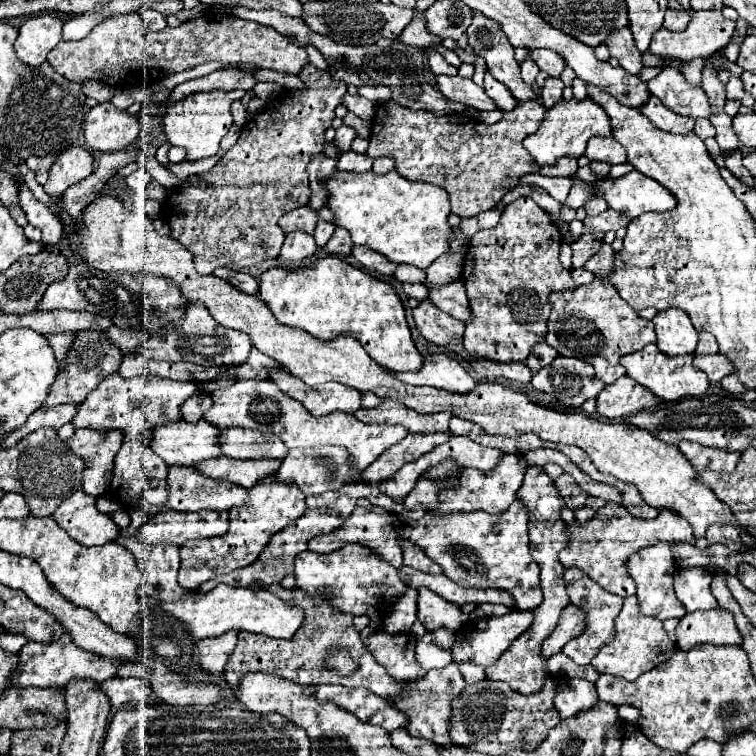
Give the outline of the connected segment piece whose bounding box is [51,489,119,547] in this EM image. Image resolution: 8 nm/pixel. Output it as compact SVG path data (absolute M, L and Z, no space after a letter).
M81 489L61 501L51 517L81 545L105 545L115 539L119 527L97 511L95 499Z

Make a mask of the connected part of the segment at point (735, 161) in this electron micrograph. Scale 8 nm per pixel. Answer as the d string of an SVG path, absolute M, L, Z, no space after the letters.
M737 149L737 151L731 151L731 153L725 153L725 167L737 177L741 179L743 183L747 185L755 185L751 173L743 167L743 153Z

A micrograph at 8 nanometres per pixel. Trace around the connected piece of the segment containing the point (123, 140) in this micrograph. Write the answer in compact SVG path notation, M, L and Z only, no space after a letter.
M111 103L95 105L85 117L85 143L91 151L107 153L129 147L141 133L135 115L115 109Z

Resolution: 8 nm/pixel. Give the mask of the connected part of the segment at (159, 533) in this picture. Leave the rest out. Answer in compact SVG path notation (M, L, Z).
M159 511L139 529L137 541L153 545L177 545L181 547L189 539L219 537L229 529L229 515L225 511Z

